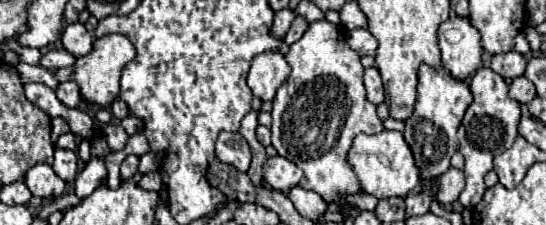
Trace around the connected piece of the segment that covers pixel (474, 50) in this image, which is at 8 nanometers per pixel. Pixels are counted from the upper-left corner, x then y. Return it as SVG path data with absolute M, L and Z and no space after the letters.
M451 17L439 25L439 47L443 65L453 77L467 79L481 65L481 35L469 21L469 17Z

